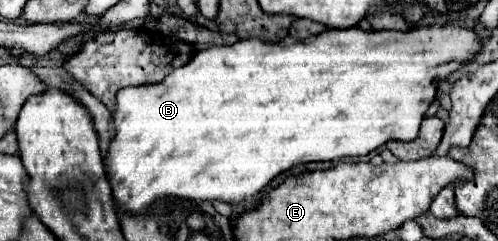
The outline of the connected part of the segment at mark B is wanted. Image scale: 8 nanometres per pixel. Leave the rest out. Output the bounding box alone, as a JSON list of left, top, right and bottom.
[106,24,482,214]

